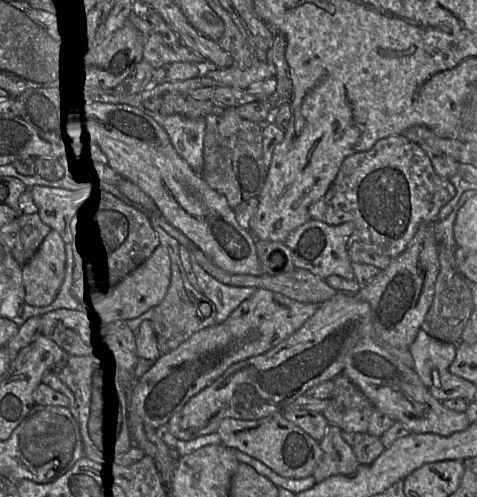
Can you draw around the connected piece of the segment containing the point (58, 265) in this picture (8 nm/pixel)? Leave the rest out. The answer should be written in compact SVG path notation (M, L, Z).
M51 229L34 256L23 266L25 302L47 306L54 301L66 271L66 243Z

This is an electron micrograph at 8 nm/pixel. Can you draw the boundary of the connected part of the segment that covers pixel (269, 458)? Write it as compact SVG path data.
M281 411L258 420L224 418L217 432L222 444L252 456L286 478L300 479L311 476L323 455L319 442L288 421Z

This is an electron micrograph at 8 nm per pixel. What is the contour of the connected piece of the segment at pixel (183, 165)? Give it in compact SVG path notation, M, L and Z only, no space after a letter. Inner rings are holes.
M81 104L75 116L75 129L79 137L90 138L95 142L105 154L105 162L108 163L112 169L119 174L121 177L130 180L140 187L146 194L148 194L155 202L158 210L162 216L175 228L181 231L187 238L189 238L201 251L219 268L225 270L231 274L247 274L254 276L263 275L258 255L256 251L256 238L248 230L242 228L235 216L235 211L230 207L226 197L214 189L212 189L203 177L195 172L185 160L183 160L178 153L175 151L171 144L167 132L160 126L152 117L148 116L143 110L145 108L136 108L129 105L123 104Z

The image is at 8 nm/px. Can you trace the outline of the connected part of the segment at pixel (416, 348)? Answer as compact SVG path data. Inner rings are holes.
M420 328L409 352L414 360L415 372L429 390L433 384L431 371L449 368L456 357L457 344L440 341Z

